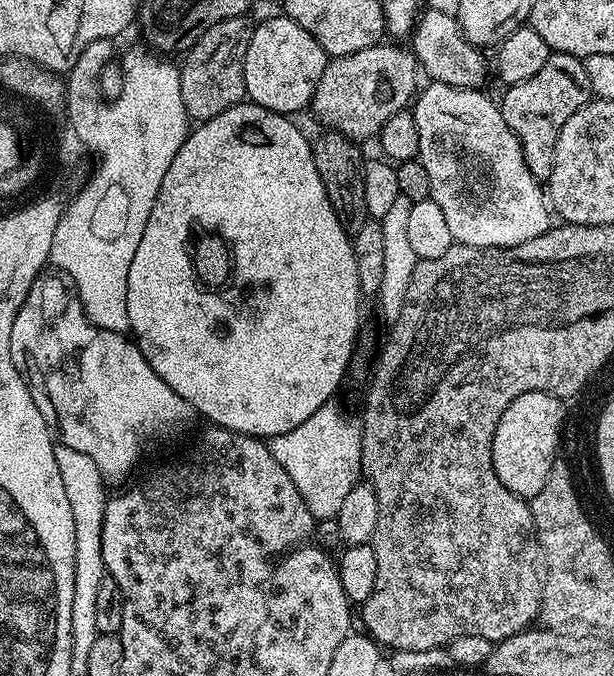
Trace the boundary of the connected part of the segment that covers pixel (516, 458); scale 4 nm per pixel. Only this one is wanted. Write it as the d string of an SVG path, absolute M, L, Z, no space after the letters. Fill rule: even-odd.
M527 392L510 406L506 406L506 414L498 422L498 430L494 430L492 443L492 461L498 478L516 496L531 498L541 488L544 476L550 474L555 450L562 444L560 437L562 421L562 404L548 392Z

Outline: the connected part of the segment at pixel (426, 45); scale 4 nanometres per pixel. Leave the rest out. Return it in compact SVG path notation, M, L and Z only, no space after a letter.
M425 7L421 11L410 37L410 51L416 55L419 71L424 72L434 84L458 86L459 88L483 89L490 76L490 60L477 45L471 44L462 34L459 22L451 11Z

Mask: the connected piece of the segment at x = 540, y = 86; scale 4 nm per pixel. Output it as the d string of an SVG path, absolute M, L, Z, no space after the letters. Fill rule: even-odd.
M553 52L550 58L546 58L546 66L542 66L534 78L509 84L503 89L500 112L506 118L506 126L510 126L522 146L522 158L526 158L530 174L534 174L538 181L547 182L550 170L554 170L554 146L558 142L558 134L562 134L562 126L566 126L566 121L593 99L592 80L584 64L587 63L581 57Z

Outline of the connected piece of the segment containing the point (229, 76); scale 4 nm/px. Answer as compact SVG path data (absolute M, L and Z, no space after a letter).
M245 14L226 18L218 22L218 26L210 26L210 30L206 30L206 34L202 34L202 38L198 38L198 42L183 57L184 64L179 65L182 102L193 121L203 122L214 118L222 114L222 110L230 110L230 106L245 99L246 46L250 46L250 38L256 29L256 24L250 17L251 15Z

